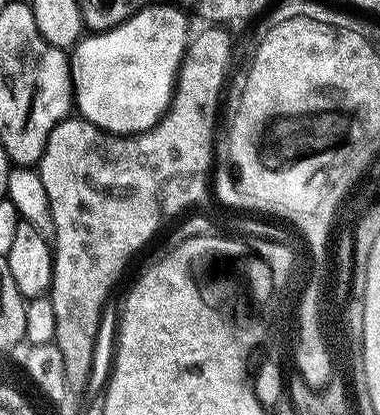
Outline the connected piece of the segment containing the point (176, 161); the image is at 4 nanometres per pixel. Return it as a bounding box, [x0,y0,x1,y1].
[37,25,231,392]

